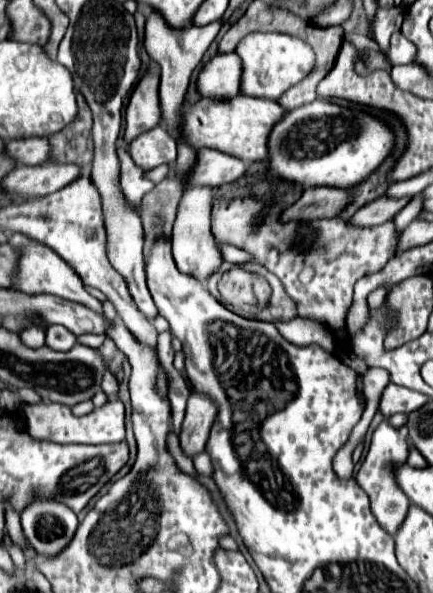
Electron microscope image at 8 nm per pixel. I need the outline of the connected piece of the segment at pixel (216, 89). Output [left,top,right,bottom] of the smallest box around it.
[197,53,241,99]

